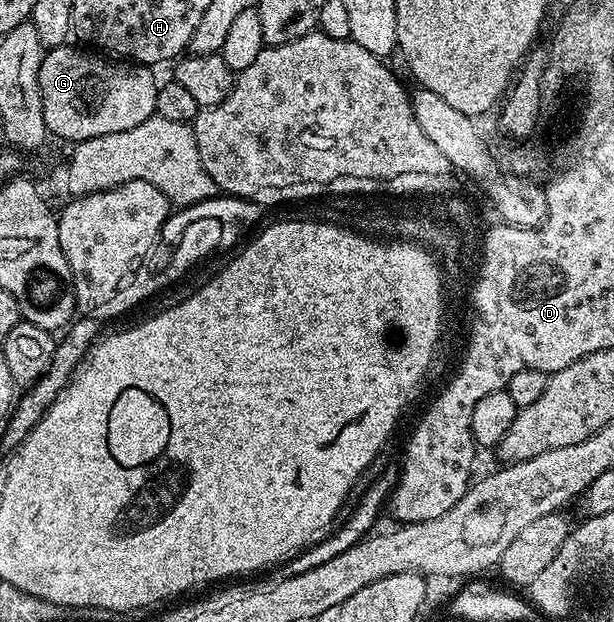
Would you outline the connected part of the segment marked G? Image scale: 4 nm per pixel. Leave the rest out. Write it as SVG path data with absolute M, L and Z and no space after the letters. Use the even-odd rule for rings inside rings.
M66 43L46 50L39 72L41 107L52 138L60 137L70 143L88 141L101 135L113 135L113 131L129 131L137 127L137 123L156 116L160 82L155 81L154 68L112 59L83 47L74 49L72 45Z

